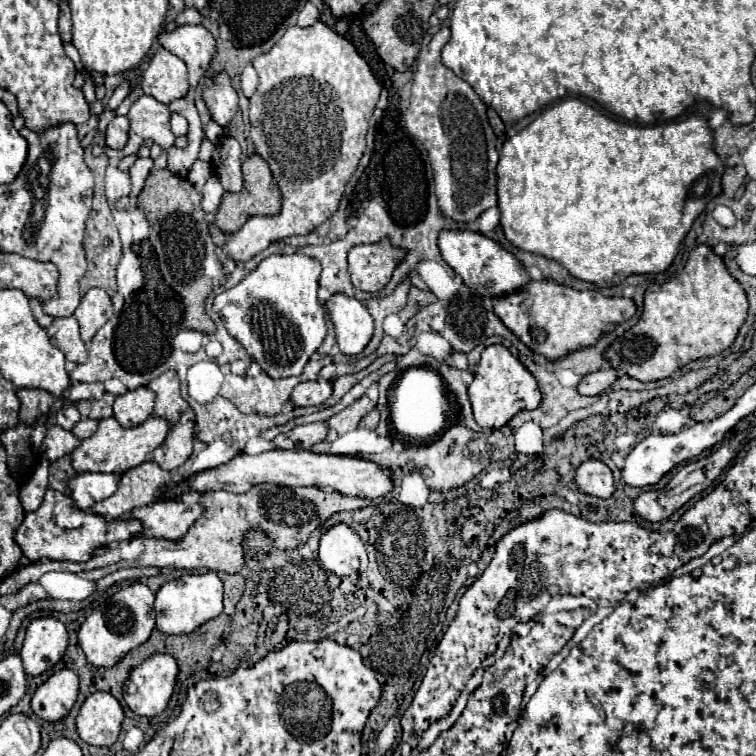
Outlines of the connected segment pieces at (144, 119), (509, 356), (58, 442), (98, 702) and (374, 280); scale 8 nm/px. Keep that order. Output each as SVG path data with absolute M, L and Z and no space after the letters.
M140 96L132 104L132 108L128 112L128 120L130 120L128 144L121 150L95 145L93 147L94 156L104 153L108 154L110 158L122 160L130 154L138 154L140 146L148 138L152 138L162 148L170 148L176 140L176 136L170 132L170 110L168 110L168 106L158 102L152 96Z
M502 344L488 346L474 372L474 382L468 386L474 418L482 428L502 428L520 410L534 410L540 404L540 388L526 366Z
M52 424L42 442L42 452L48 460L58 460L60 456L70 454L78 444L80 444L80 438L76 438L72 432L60 428L58 424Z
M94 692L84 700L76 716L76 728L84 742L92 746L112 746L120 734L122 718L122 706L112 694Z
M388 240L380 244L358 244L348 252L348 270L352 276L352 284L364 292L380 292L398 260L402 260L406 250L392 248Z

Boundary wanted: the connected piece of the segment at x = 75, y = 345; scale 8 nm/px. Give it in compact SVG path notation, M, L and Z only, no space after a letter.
M74 316L56 318L50 328L46 328L50 342L74 364L82 364L88 358L86 346L80 338L80 326Z

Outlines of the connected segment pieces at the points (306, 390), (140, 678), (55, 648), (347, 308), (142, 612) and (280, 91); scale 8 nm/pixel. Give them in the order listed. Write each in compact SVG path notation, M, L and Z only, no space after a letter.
M318 378L312 382L300 382L292 392L292 402L296 406L320 406L332 396L332 382Z
M150 656L130 672L126 686L134 686L134 692L126 692L124 702L134 714L156 716L168 706L176 676L178 664L172 656Z
M36 618L30 622L20 650L24 670L30 676L52 668L68 648L68 630L56 618Z
M332 294L326 300L326 308L334 322L340 352L346 356L360 354L374 332L374 320L368 308L360 300L344 294Z
M134 582L128 588L120 588L116 594L108 598L108 602L94 608L78 630L78 642L86 654L86 660L92 666L110 668L132 648L146 642L154 630L152 602L154 594L150 592L150 588L142 582Z
M322 22L308 28L288 28L268 52L254 58L254 68L258 72L258 88L250 98L250 138L256 152L270 164L272 176L282 192L282 208L272 216L252 216L242 230L232 234L230 242L224 246L224 252L238 262L250 260L274 240L312 232L336 212L344 186L356 172L356 166L364 154L368 118L372 116L380 96L380 84L352 42L338 36Z

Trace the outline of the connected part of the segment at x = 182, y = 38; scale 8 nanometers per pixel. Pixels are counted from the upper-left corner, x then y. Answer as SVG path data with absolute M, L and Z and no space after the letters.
M178 26L172 32L162 32L158 36L158 42L184 60L188 66L188 84L194 92L198 86L198 80L206 74L210 66L210 58L214 54L214 38L204 26Z

